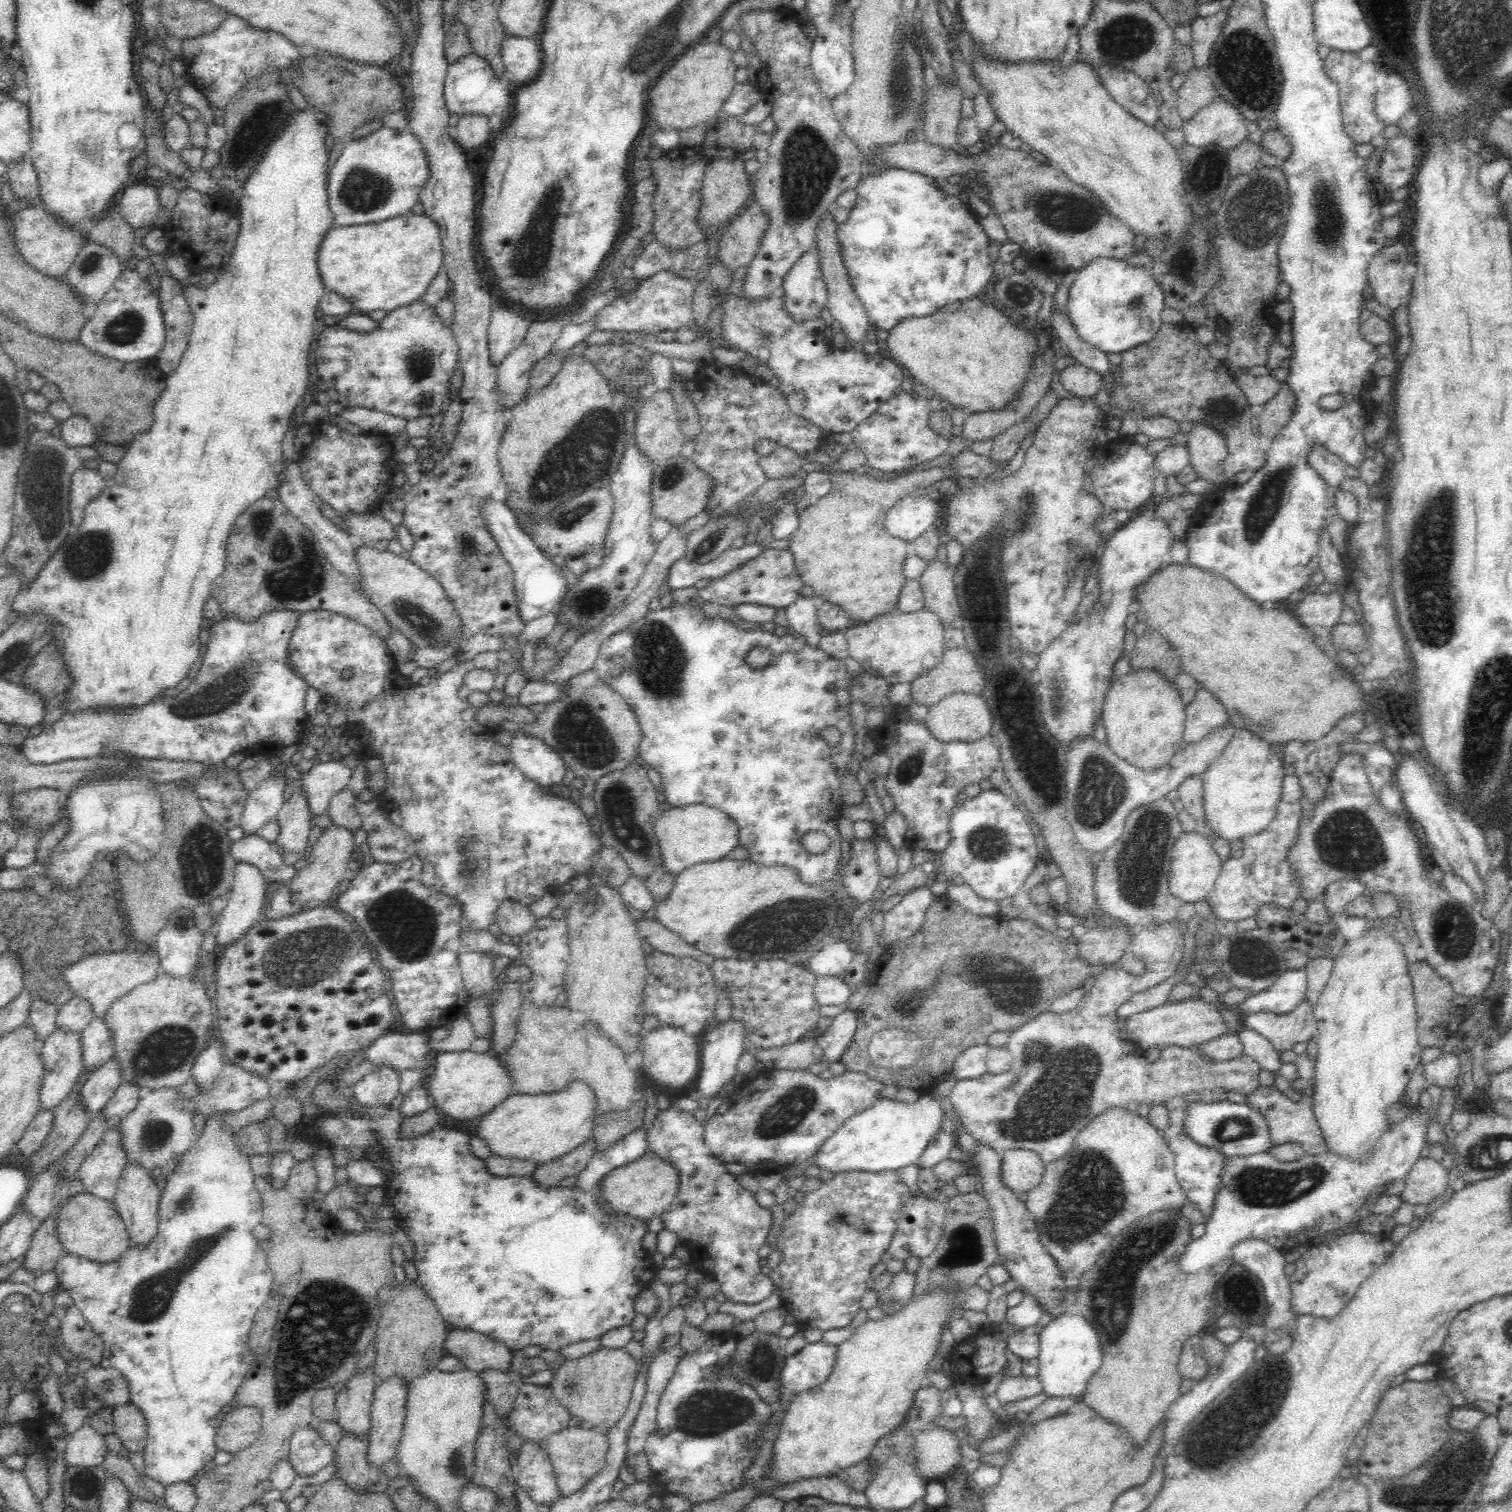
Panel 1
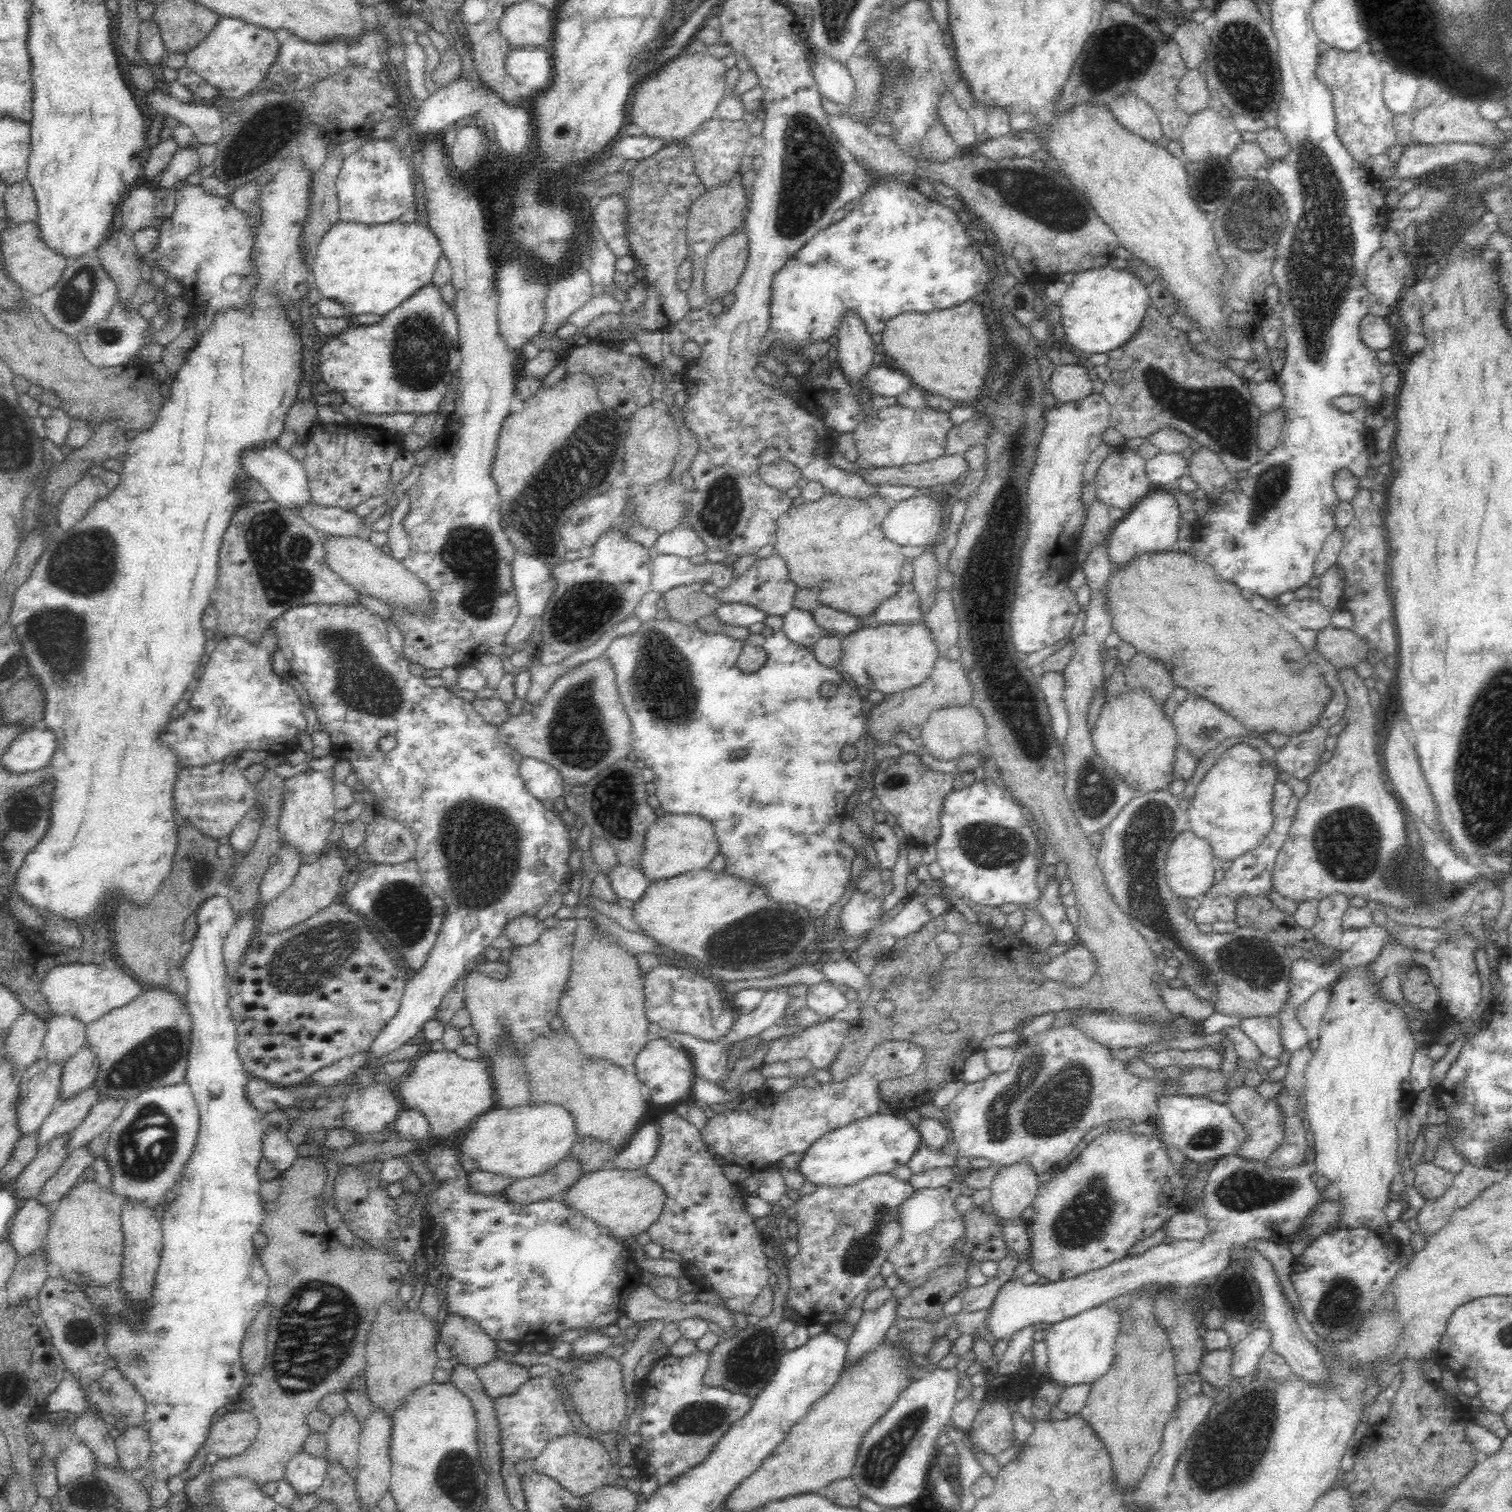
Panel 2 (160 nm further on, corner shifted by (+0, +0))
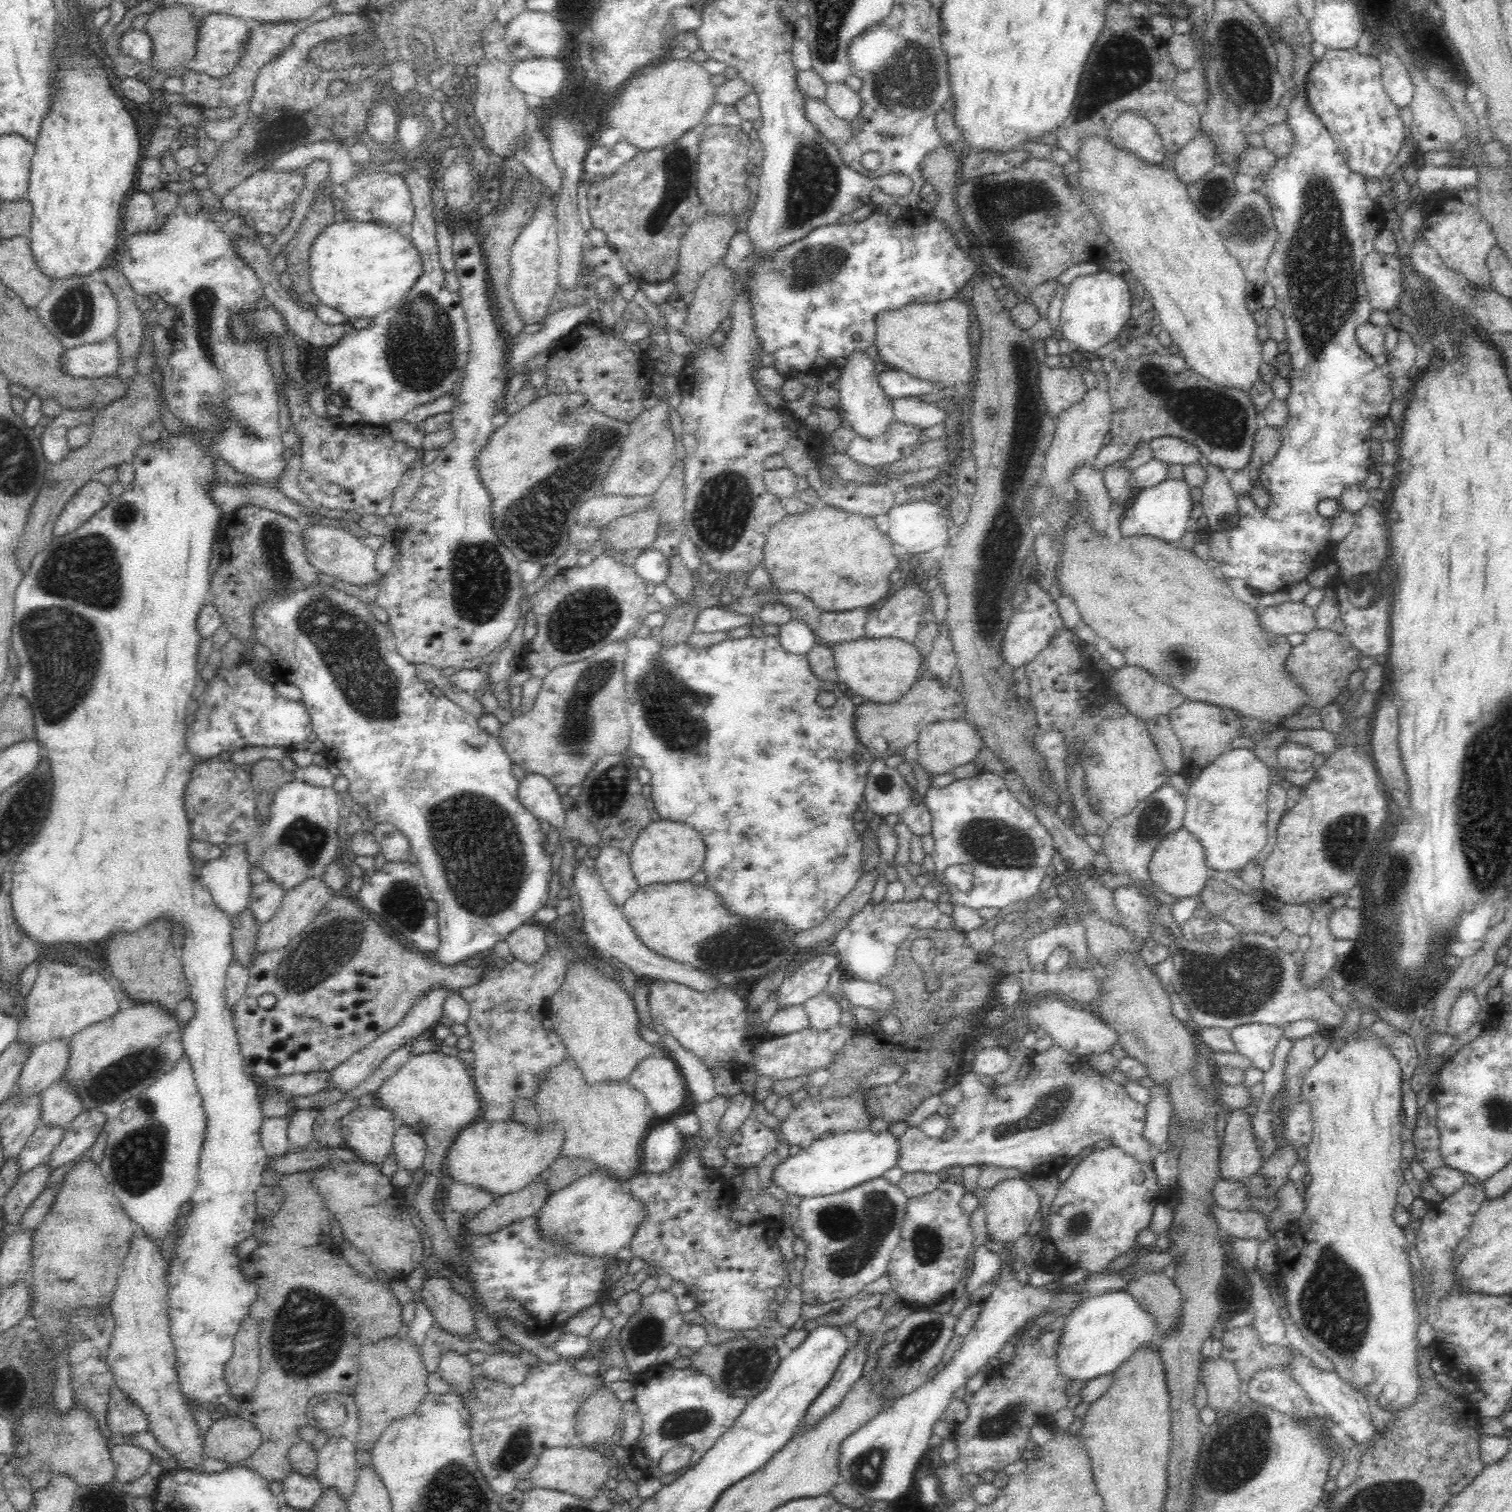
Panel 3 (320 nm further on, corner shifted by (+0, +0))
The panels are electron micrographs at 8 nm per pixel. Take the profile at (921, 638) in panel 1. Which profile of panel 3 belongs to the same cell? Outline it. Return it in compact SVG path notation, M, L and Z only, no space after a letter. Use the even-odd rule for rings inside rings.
M898 638L868 639L850 641L830 646L838 683L850 695L861 696L865 702L880 704L896 702L902 698L917 681L920 668L920 653L916 647Z

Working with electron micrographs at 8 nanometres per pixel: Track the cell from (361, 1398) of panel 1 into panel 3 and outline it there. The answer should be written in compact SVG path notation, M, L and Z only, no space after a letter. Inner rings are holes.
M351 1435L348 1438L330 1438L328 1444L318 1451L317 1470L315 1476L325 1490L335 1490L347 1502L354 1491L354 1486L359 1474L356 1463L355 1442Z

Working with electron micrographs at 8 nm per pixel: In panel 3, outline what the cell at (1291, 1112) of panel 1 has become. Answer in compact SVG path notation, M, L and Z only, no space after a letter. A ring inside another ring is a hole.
M1245 1108L1229 1111L1219 1154L1219 1177L1224 1181L1242 1181L1262 1164L1261 1141L1255 1140Z

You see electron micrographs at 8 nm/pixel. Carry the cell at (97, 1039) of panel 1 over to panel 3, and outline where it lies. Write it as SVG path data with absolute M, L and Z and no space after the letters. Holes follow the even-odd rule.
M56 1081L41 1094L40 1125L66 1127L82 1111L83 1107L72 1087Z

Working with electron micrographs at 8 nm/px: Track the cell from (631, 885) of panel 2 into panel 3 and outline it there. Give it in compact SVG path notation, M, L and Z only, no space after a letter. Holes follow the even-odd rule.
M602 843L599 854L590 863L599 874L604 890L618 906L639 887L630 868L628 852Z

